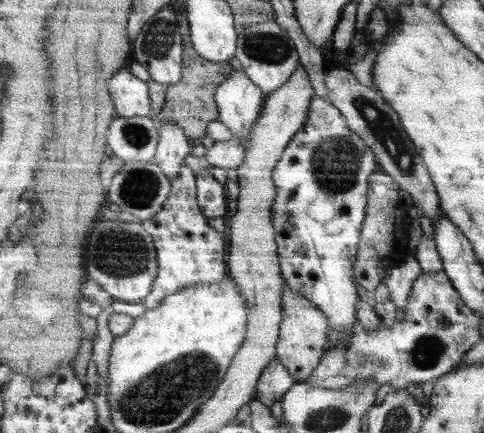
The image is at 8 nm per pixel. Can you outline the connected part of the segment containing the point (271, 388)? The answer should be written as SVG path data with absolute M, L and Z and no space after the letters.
M275 358L273 364L260 377L257 399L268 408L272 408L276 402L283 400L294 383L296 382L290 371L279 358Z

